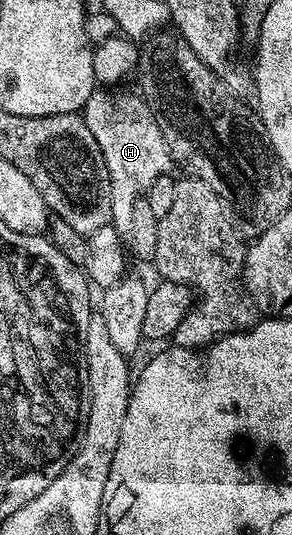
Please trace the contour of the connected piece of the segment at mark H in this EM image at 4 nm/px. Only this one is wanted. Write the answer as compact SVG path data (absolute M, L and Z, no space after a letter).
M99 87L80 110L82 120L92 130L92 138L96 142L98 151L102 153L104 176L108 181L108 196L115 209L129 210L140 198L140 193L149 188L156 178L167 175L171 171L172 161L170 151L164 142L164 134L160 134L160 126L156 126L154 115L146 106L141 95L133 96L130 92L113 92L113 87Z

